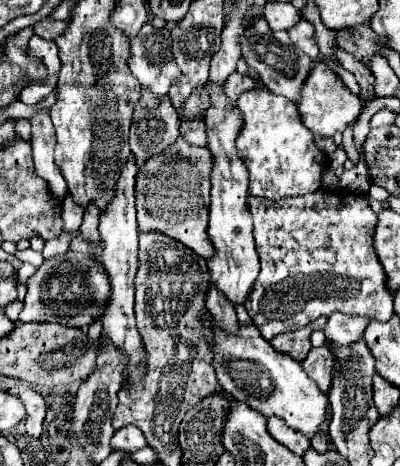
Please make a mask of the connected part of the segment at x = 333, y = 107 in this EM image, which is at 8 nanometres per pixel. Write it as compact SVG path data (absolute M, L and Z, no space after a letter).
M318 63L312 69L312 75L308 77L308 83L304 83L302 87L302 103L296 105L300 115L302 115L302 123L320 137L334 137L336 131L344 131L350 123L354 123L362 111L362 99L358 95L354 95L342 81L338 75L334 75L330 71L330 67L326 63Z

